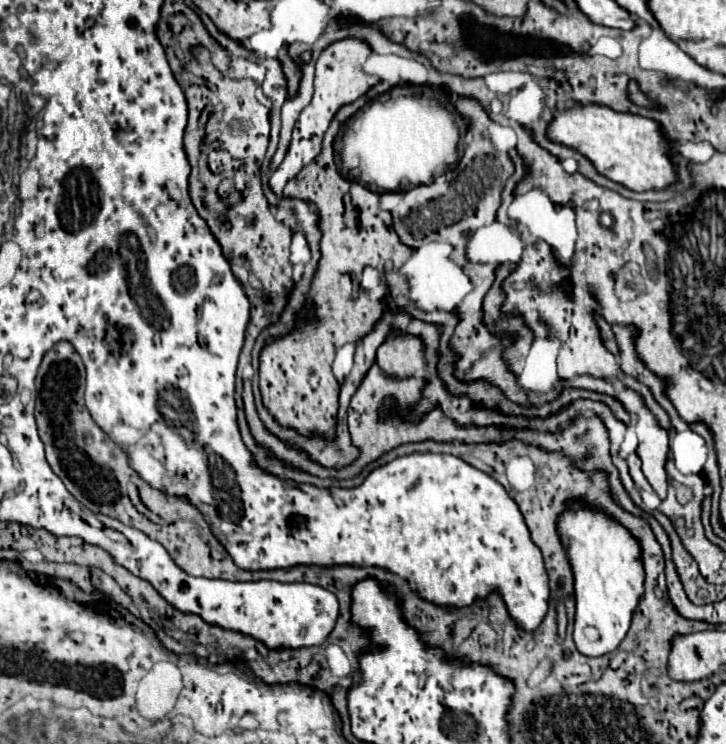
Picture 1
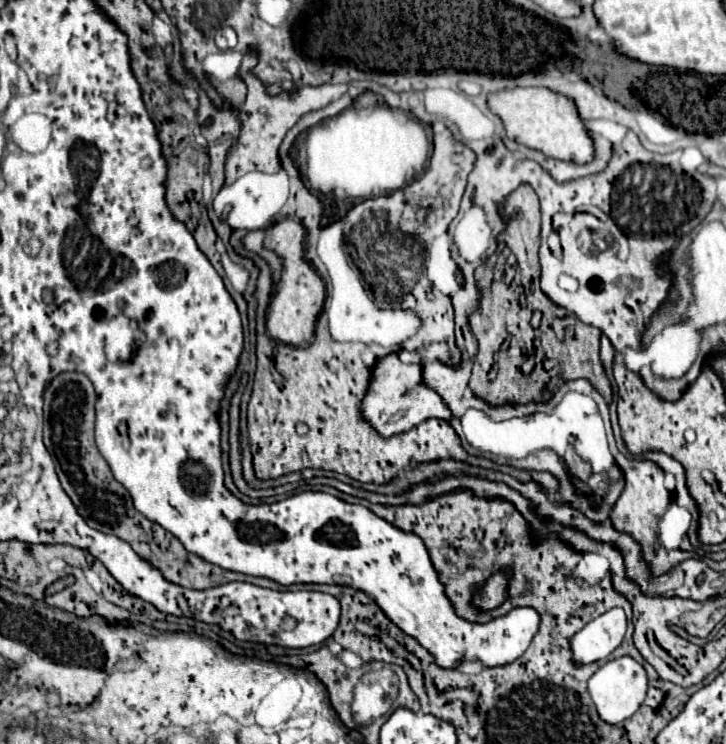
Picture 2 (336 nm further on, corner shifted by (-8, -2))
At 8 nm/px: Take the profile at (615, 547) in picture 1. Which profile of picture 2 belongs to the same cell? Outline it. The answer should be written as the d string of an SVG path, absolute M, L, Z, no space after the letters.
M621 657L599 667L597 673L589 679L587 691L597 707L599 717L609 725L617 725L617 723L627 721L641 707L647 693L647 675L641 663L637 663L631 657Z

